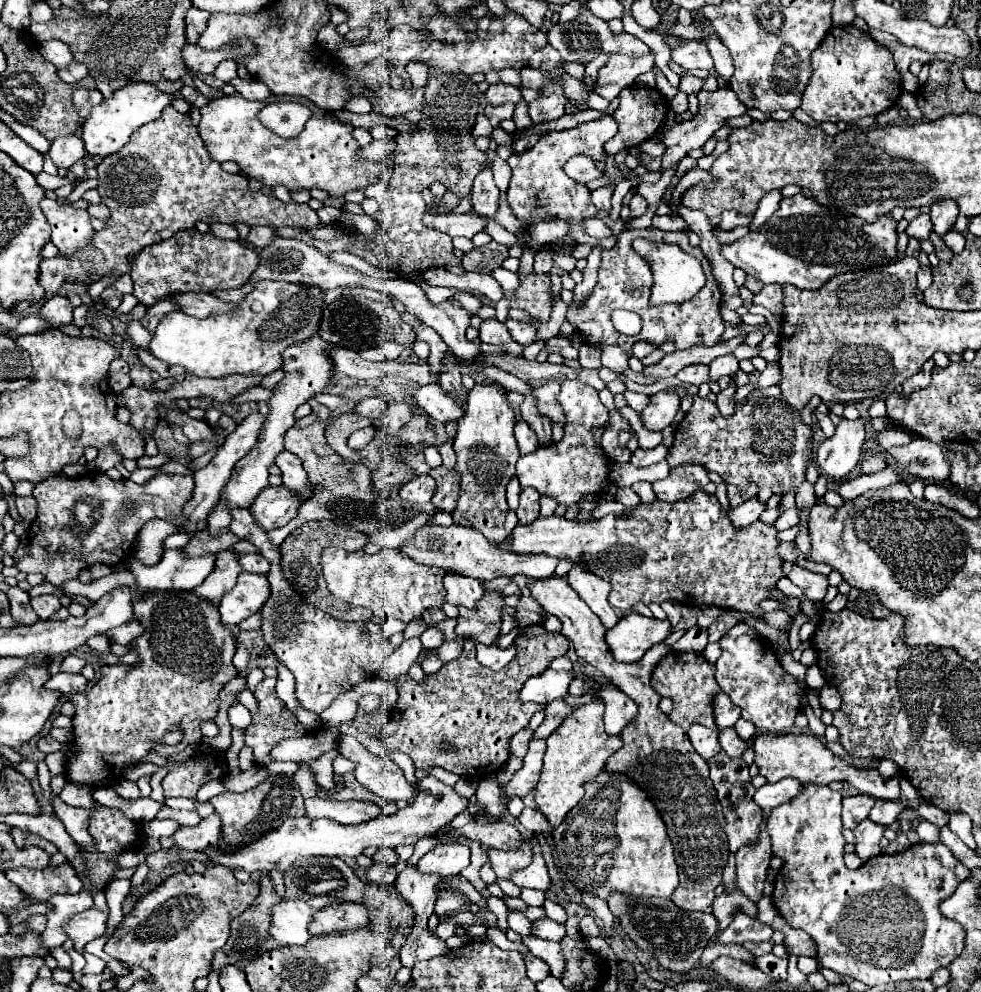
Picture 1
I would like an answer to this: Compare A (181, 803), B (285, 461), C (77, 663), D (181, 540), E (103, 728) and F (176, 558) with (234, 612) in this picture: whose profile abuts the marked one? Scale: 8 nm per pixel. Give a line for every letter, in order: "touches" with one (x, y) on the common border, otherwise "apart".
A: apart
B: apart
C: apart
D: apart
E: touches (220, 617)
F: apart

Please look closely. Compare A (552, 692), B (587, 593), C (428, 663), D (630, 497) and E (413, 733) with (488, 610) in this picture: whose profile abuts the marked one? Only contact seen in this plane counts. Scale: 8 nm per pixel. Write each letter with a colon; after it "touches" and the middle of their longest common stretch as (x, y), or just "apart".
A: apart
B: apart
C: apart
D: apart
E: touches (470, 638)

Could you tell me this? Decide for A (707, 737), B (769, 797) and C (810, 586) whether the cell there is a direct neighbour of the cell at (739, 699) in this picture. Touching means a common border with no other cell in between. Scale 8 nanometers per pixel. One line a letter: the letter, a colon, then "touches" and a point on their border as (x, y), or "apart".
A: apart
B: apart
C: apart

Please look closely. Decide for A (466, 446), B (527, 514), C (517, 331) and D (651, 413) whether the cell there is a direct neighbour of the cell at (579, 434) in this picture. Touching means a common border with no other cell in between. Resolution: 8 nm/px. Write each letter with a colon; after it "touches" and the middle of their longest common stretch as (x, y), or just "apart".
A: touches (516, 463)
B: touches (532, 488)
C: apart
D: apart

